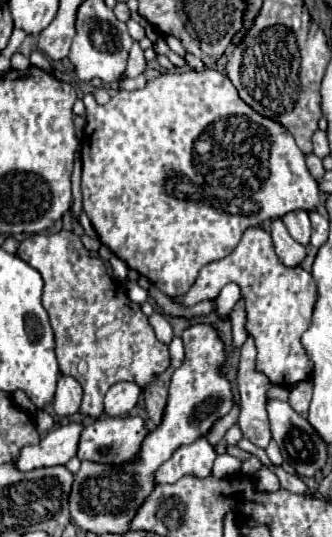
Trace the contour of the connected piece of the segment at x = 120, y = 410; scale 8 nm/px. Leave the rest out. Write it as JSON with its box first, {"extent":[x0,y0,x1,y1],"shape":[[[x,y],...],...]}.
{"extent":[104,382,140,416],"shape":[[[122,382],[122,384],[114,384],[104,398],[104,412],[106,416],[126,416],[138,402],[140,396],[140,386],[136,386],[134,382]]]}

